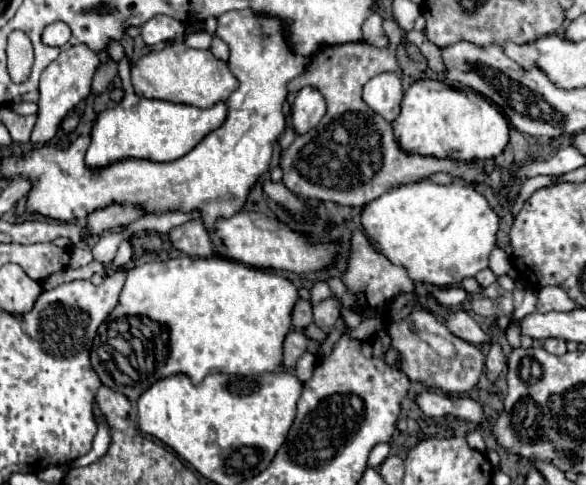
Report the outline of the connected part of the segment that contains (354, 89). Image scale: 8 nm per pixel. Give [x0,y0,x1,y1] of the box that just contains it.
[279,19,487,207]

